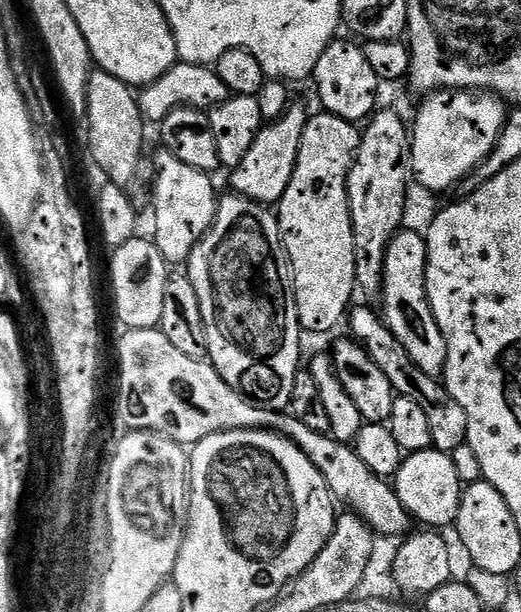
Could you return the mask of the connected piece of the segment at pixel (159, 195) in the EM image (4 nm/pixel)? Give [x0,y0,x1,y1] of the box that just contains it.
[152,150,219,264]

